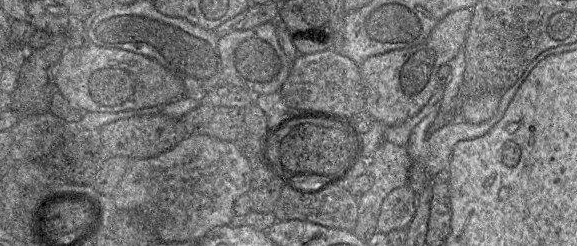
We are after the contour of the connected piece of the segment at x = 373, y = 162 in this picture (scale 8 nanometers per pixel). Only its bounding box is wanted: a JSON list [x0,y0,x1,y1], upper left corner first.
[358,140,411,218]

